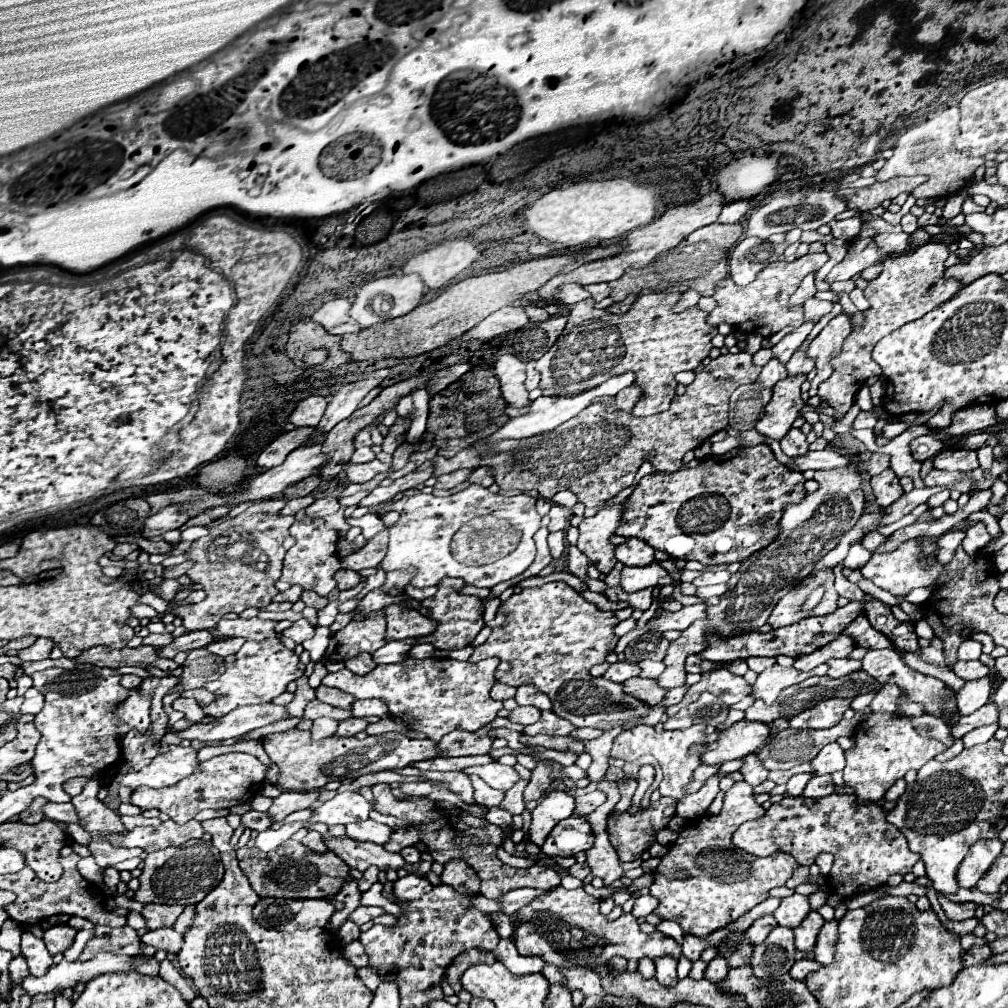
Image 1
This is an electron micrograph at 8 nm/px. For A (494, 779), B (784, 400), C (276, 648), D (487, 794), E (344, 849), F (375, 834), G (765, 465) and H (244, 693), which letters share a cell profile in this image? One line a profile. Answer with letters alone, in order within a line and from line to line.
A
B
C H
D
E
F
G

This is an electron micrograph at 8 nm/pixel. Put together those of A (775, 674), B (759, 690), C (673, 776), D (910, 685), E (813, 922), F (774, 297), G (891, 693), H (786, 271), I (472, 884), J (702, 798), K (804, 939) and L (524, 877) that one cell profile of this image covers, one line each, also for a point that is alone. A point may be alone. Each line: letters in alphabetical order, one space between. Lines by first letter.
A B
C
D
E K
F H
G
I
J
L

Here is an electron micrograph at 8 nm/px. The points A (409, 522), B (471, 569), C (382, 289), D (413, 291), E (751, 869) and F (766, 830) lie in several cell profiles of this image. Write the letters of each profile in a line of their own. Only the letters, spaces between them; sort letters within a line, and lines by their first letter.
A B
C D
E
F

